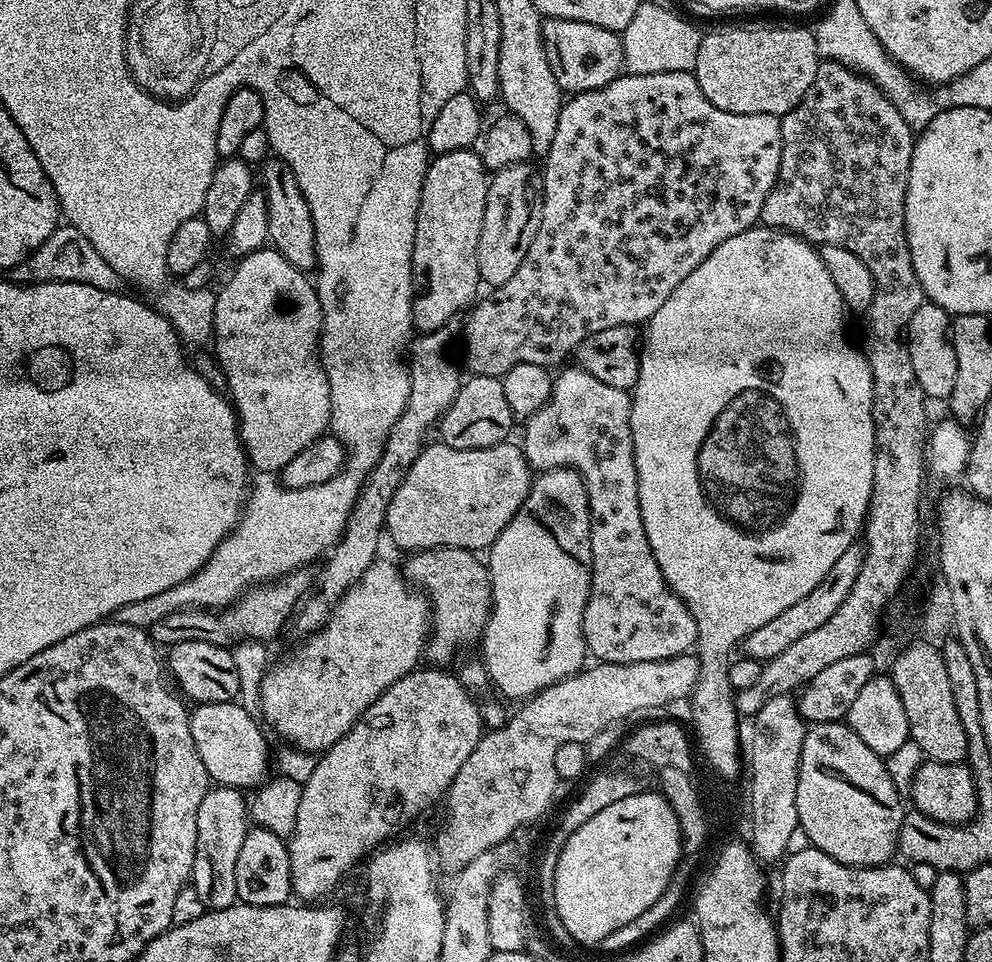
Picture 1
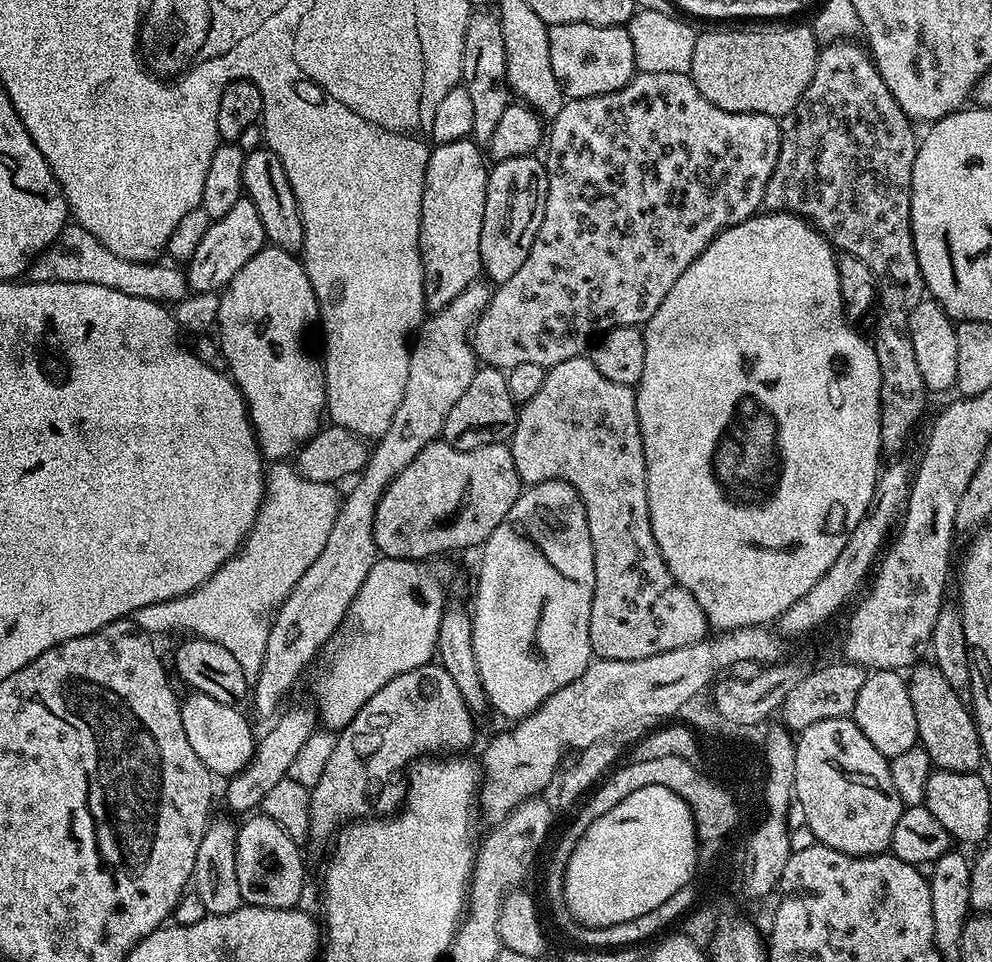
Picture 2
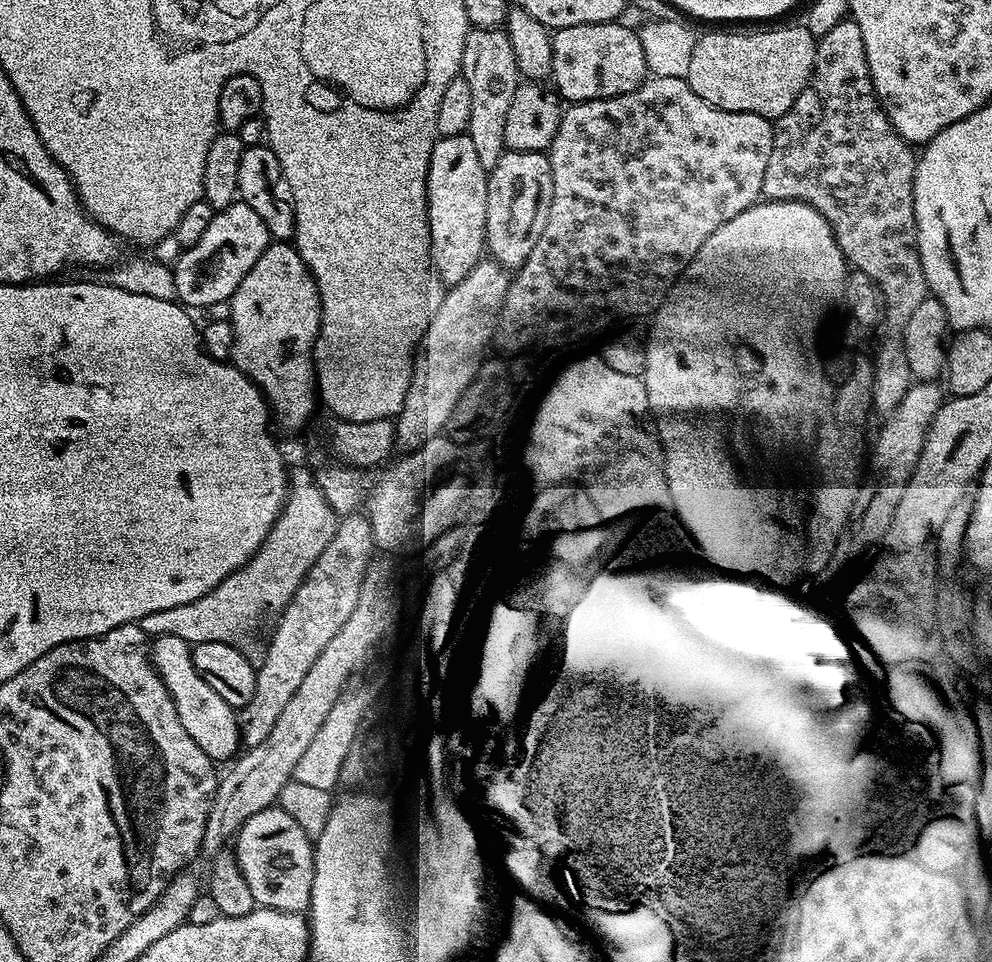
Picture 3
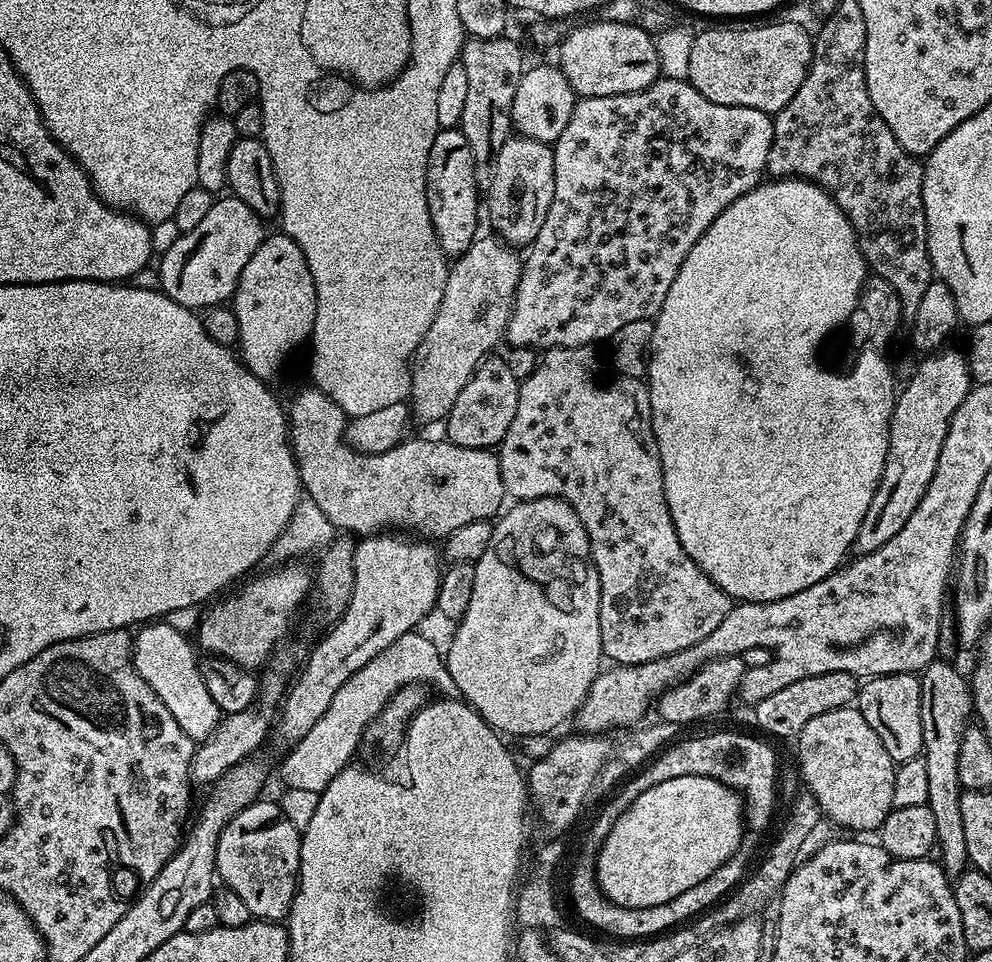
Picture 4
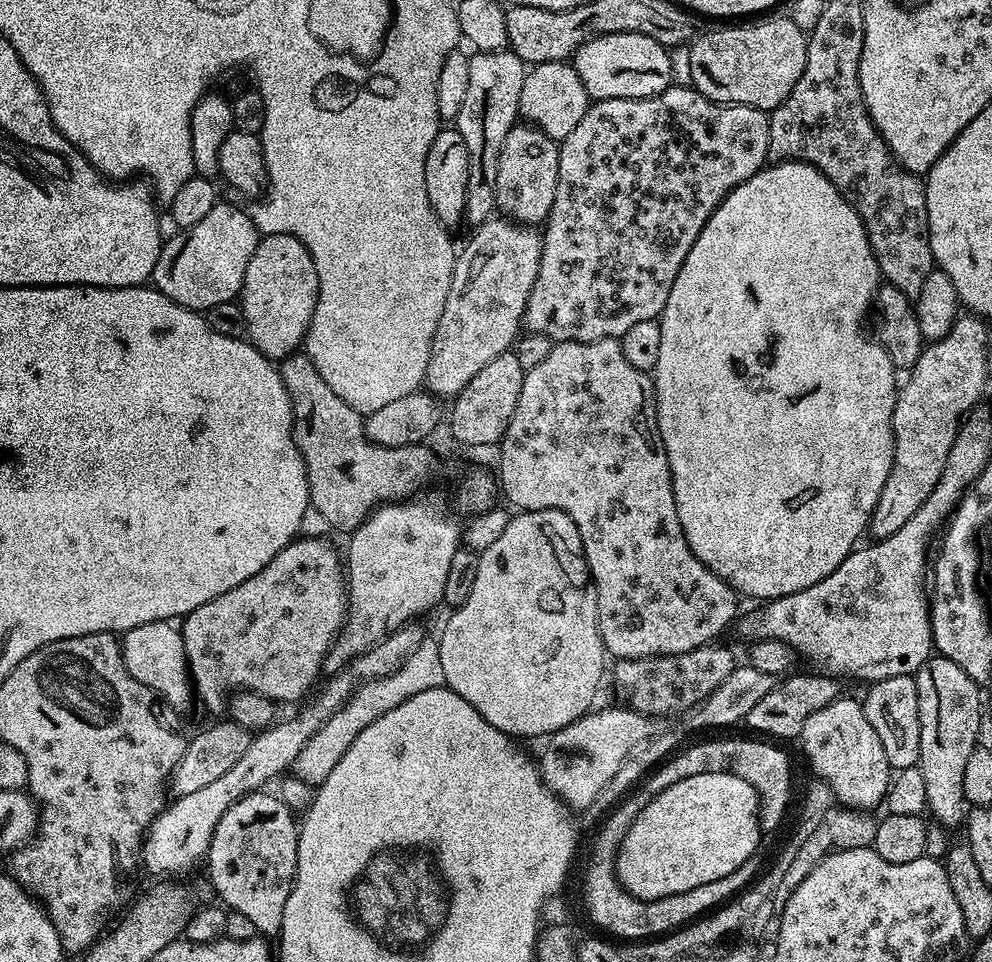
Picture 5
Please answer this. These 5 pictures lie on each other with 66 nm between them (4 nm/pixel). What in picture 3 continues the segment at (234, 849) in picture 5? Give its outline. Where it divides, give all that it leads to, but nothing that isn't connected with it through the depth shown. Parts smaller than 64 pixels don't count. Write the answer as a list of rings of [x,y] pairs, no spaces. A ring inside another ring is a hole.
[[[279,806],[266,810],[258,810],[258,814],[250,814],[246,822],[238,829],[234,837],[235,862],[245,885],[250,888],[253,902],[261,908],[273,908],[283,912],[303,913],[308,907],[308,898],[312,889],[312,850],[313,841],[299,828],[298,821]]]

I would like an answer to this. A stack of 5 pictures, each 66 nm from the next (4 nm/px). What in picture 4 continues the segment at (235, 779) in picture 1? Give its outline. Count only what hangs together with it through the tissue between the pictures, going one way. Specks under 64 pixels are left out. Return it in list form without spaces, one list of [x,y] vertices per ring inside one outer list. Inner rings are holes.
[[[148,622],[140,630],[140,633],[135,633],[132,641],[132,664],[138,674],[146,678],[150,690],[162,698],[170,714],[174,714],[174,722],[182,726],[186,735],[193,742],[205,740],[219,726],[222,713],[206,690],[193,641],[166,622]]]

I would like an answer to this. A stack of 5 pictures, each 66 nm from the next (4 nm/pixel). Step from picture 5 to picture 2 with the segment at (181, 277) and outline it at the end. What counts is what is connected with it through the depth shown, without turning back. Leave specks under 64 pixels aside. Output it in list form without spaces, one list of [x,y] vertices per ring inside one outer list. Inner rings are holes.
[[[241,198],[234,202],[234,207],[224,215],[221,220],[214,220],[212,225],[206,230],[206,235],[202,237],[202,242],[198,242],[198,250],[186,261],[186,273],[188,287],[193,293],[202,292],[219,293],[227,288],[228,283],[258,254],[261,248],[265,247],[266,237],[262,218],[258,218],[258,206],[247,198]]]

